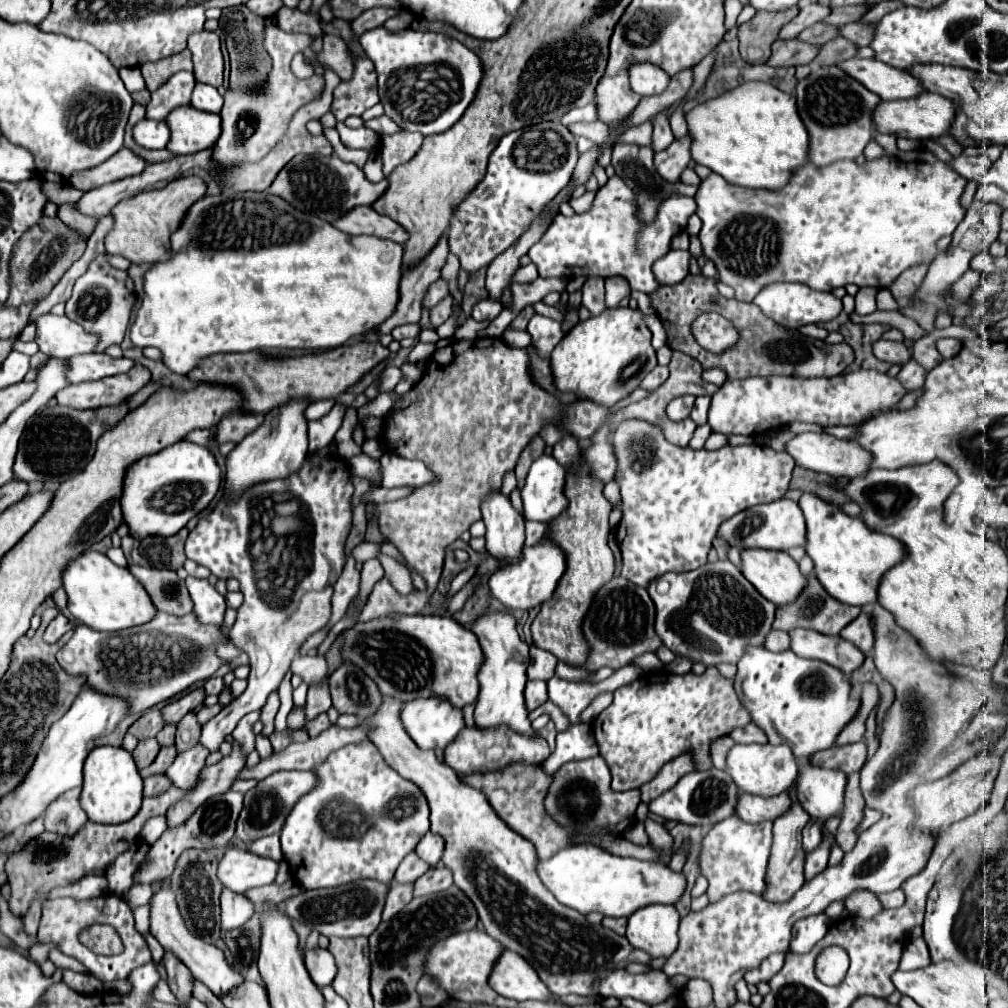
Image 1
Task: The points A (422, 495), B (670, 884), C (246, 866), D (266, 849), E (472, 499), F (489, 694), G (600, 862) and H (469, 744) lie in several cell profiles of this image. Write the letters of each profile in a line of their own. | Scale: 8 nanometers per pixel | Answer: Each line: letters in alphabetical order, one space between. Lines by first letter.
A E
B G
C
D
F
H

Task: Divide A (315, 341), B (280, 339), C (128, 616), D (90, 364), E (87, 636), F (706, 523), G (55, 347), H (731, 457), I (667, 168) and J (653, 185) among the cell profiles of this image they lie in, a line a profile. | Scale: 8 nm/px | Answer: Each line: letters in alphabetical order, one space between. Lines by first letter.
A B
C
D
E
F H
G
I
J

